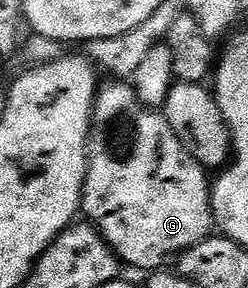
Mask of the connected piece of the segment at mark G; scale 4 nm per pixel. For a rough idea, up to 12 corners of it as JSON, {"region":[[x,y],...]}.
{"region":[[99,90],[82,213],[125,266],[213,236],[163,112]]}

